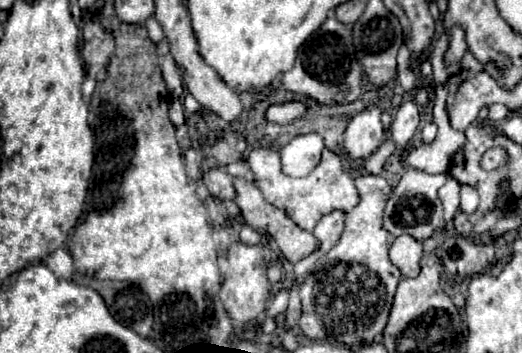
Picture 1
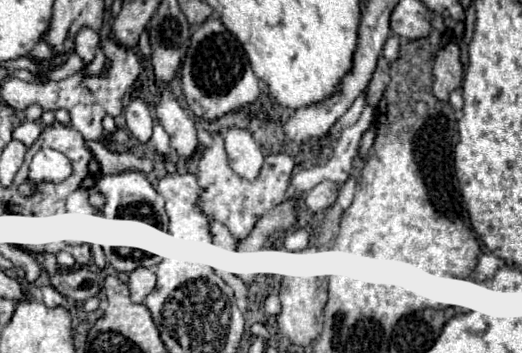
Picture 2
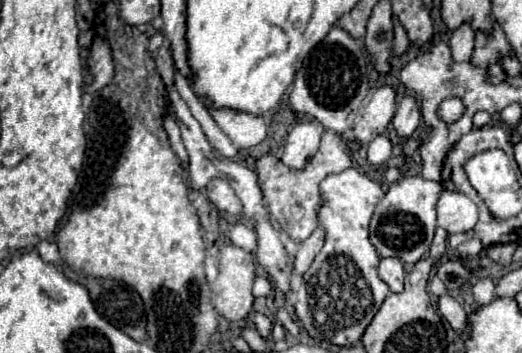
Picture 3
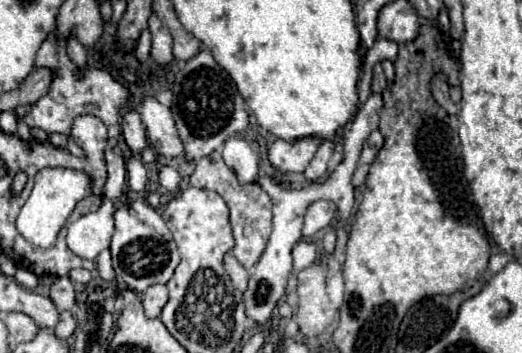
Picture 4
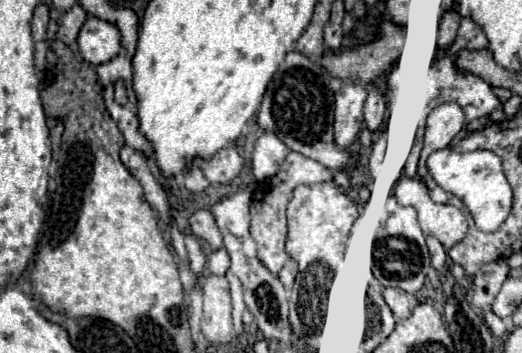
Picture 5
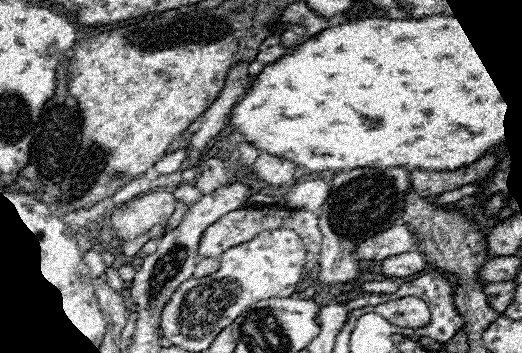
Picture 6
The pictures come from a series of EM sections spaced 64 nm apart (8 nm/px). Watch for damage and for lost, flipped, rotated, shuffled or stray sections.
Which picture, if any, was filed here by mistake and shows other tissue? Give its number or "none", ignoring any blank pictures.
none

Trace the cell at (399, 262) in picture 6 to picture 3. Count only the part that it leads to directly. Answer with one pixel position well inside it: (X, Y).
(406, 121)

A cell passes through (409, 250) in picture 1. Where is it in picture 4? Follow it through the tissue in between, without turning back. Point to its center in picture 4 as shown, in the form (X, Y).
(155, 298)

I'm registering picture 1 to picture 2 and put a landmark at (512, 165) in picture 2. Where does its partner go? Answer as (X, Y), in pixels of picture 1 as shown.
(33, 154)

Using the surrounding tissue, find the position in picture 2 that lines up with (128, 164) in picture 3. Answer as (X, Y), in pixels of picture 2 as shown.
(414, 175)

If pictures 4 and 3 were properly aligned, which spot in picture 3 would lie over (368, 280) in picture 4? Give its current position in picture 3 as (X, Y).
(177, 263)

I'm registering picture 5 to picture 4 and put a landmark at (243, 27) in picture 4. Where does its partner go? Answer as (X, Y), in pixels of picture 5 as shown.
(252, 29)

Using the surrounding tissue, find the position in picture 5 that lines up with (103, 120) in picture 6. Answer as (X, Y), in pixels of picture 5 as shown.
(112, 301)

